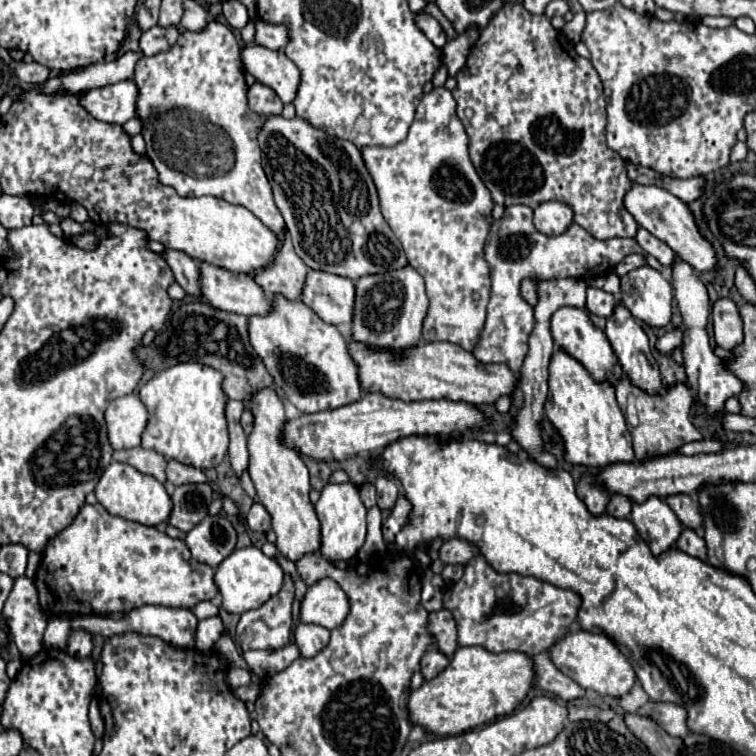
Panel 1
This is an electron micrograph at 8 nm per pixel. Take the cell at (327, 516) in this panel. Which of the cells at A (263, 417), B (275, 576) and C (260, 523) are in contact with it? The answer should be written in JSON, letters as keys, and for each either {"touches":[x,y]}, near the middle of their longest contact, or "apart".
{"A":{"touches":[320,528]},"B":"apart","C":"apart"}

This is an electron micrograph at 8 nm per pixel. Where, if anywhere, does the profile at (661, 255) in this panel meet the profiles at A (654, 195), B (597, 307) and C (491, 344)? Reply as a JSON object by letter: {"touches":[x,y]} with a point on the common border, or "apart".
{"A":{"touches":[659,239]},"B":"apart","C":{"touches":[638,245]}}

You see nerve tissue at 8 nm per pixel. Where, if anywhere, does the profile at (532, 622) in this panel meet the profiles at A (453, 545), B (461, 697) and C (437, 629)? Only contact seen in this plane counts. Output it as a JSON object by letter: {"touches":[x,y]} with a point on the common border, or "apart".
{"A":{"touches":[472,558]},"B":{"touches":[496,652]},"C":{"touches":[456,624]}}

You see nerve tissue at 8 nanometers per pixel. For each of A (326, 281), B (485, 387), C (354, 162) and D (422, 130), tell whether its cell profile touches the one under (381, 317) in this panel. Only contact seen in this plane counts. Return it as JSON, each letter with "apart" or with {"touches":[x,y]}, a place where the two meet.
{"A":{"touches":[353,305]},"B":{"touches":[386,348]},"C":{"touches":[381,272]},"D":{"touches":[426,296]}}

